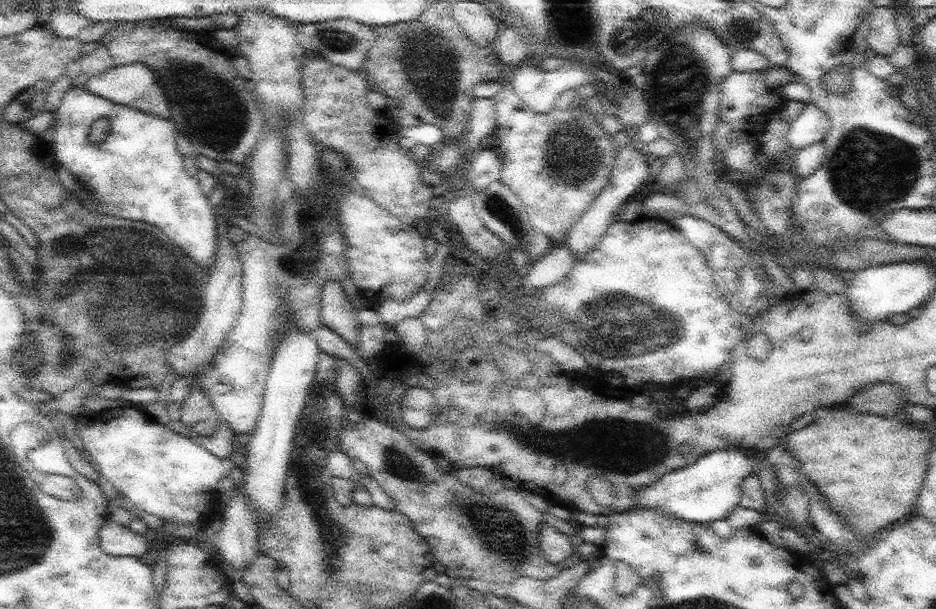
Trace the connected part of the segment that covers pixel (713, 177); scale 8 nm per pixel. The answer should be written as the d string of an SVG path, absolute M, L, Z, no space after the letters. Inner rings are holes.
M701 18L701 22L695 20L689 26L675 30L673 38L667 38L651 48L641 62L641 68L645 78L643 98L653 110L653 120L657 122L659 136L665 138L667 144L675 144L675 154L683 156L685 172L687 176L693 176L695 182L699 182L705 200L715 192L717 184L721 184L723 178L723 168L713 152L713 132L719 122L721 84L735 72L731 50L723 44L723 38L719 38L715 30L703 24Z

